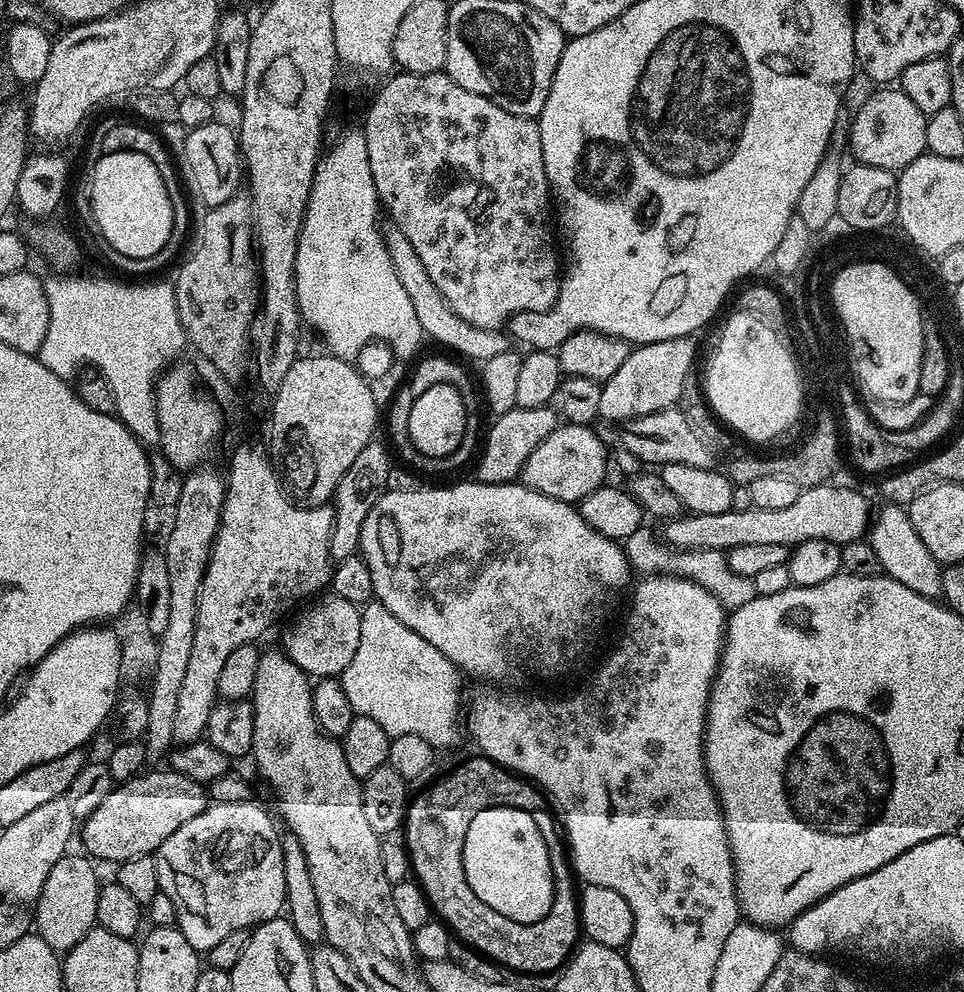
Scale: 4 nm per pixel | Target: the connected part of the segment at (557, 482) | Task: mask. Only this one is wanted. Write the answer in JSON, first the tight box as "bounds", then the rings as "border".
{"bounds":[519,423,608,506],"border":[[[561,423],[534,446],[534,454],[526,460],[519,479],[535,492],[573,506],[579,505],[580,501],[594,494],[594,490],[605,487],[607,481],[604,479],[608,476],[608,452],[595,430],[592,426]]]}

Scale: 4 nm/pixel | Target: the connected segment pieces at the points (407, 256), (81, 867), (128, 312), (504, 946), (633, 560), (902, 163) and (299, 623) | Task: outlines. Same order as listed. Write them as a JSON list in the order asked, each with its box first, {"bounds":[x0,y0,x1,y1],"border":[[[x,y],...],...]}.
[{"bounds":[382,223,514,362],"border":[[[385,223],[382,235],[386,242],[386,254],[390,254],[390,262],[394,262],[394,274],[398,274],[398,282],[402,282],[402,287],[405,288],[410,302],[414,305],[414,315],[418,318],[418,326],[422,326],[424,335],[429,341],[432,339],[434,343],[444,347],[441,349],[451,350],[453,353],[461,352],[462,355],[469,356],[477,362],[513,351],[514,341],[507,331],[470,326],[464,318],[458,318],[458,314],[454,314],[442,290],[438,290],[438,286],[430,282],[430,274],[426,266],[422,266],[422,258],[418,258],[414,246],[410,246],[410,238],[406,238],[406,234],[402,234],[402,230],[398,230],[396,224]]]},{"bounds":[34,854,102,954],"border":[[[65,854],[50,866],[44,884],[40,888],[40,897],[34,905],[34,932],[58,954],[68,953],[91,928],[97,927],[96,911],[98,910],[98,894],[102,883],[96,877],[97,865],[87,855],[72,856]]]},{"bounds":[38,274,186,446],"border":[[[52,274],[56,276],[47,277],[44,280],[46,298],[50,306],[50,326],[46,326],[46,338],[40,347],[38,358],[46,367],[65,378],[72,378],[72,375],[79,370],[83,364],[93,364],[98,371],[104,375],[108,388],[112,391],[112,400],[116,403],[115,415],[140,439],[145,446],[159,445],[160,427],[158,426],[158,414],[156,413],[156,382],[162,373],[177,359],[176,356],[183,348],[186,348],[182,322],[178,318],[178,306],[176,305],[176,289],[171,283],[168,284],[144,284],[148,282],[132,282],[136,284],[119,284],[116,280],[95,280],[92,276],[72,276],[76,274]]]},{"bounds":[478,863,582,974],"border":[[[571,863],[560,864],[560,888],[556,891],[556,899],[553,900],[546,918],[523,926],[513,920],[494,918],[488,928],[488,942],[480,942],[478,950],[505,969],[517,968],[520,972],[540,974],[550,974],[550,966],[555,966],[557,970],[563,969],[582,936],[578,887],[576,888],[575,883],[577,881],[574,879]]]},{"bounds":[624,526,758,610],"border":[[[641,526],[624,542],[629,565],[635,571],[637,569],[640,574],[671,574],[689,578],[715,594],[728,610],[738,609],[758,595],[755,581],[751,577],[736,575],[729,569],[725,553],[720,551],[677,552],[664,544],[657,535],[655,537],[647,528]]]},{"bounds":[852,90,928,173],"border":[[[876,90],[861,106],[852,120],[852,152],[866,166],[899,173],[926,152],[926,122],[928,117],[906,94],[899,90]]]},{"bounds":[286,594,361,678],"border":[[[326,594],[304,611],[295,622],[286,651],[294,663],[312,678],[336,678],[354,658],[361,641],[359,607],[337,596]]]}]

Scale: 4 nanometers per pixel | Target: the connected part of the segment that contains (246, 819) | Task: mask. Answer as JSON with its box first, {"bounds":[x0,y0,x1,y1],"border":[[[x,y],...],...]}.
{"bounds":[154,799,286,954],"border":[[[251,799],[225,804],[209,803],[205,812],[198,814],[198,818],[190,818],[186,826],[178,826],[178,830],[174,830],[174,834],[170,834],[170,838],[166,838],[154,853],[160,891],[174,902],[175,927],[201,954],[207,954],[216,943],[226,938],[226,934],[234,934],[234,930],[243,928],[251,930],[285,911],[286,870],[282,836],[276,833],[277,821],[272,821],[267,810],[254,803]]]}

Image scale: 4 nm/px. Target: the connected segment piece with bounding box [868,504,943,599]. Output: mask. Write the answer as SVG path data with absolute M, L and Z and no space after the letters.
M883 505L876 517L873 517L868 531L868 541L874 546L883 573L892 580L901 582L916 594L937 599L943 595L943 567L934 558L930 550L923 545L907 511L901 505Z

